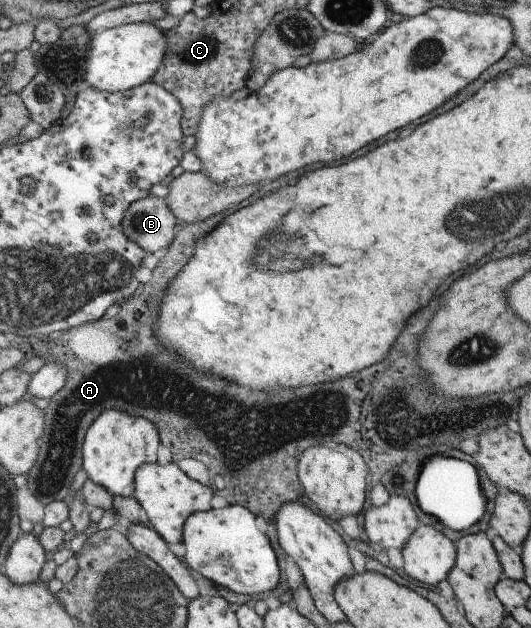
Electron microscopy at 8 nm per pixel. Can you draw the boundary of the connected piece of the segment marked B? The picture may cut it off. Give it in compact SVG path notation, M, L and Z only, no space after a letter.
M150 195L132 203L124 217L123 227L125 233L140 246L143 246L144 250L147 250L150 254L164 248L164 246L170 246L173 241L172 228L174 228L176 221L178 221L178 218L169 207L166 198Z

